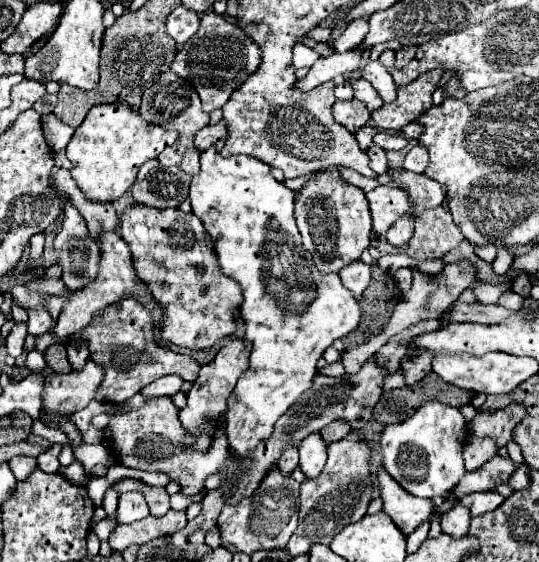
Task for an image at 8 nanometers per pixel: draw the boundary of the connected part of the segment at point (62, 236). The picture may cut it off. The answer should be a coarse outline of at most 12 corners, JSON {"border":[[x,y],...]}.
{"border":[[70,202],[54,256],[72,290],[90,284],[100,250]]}

